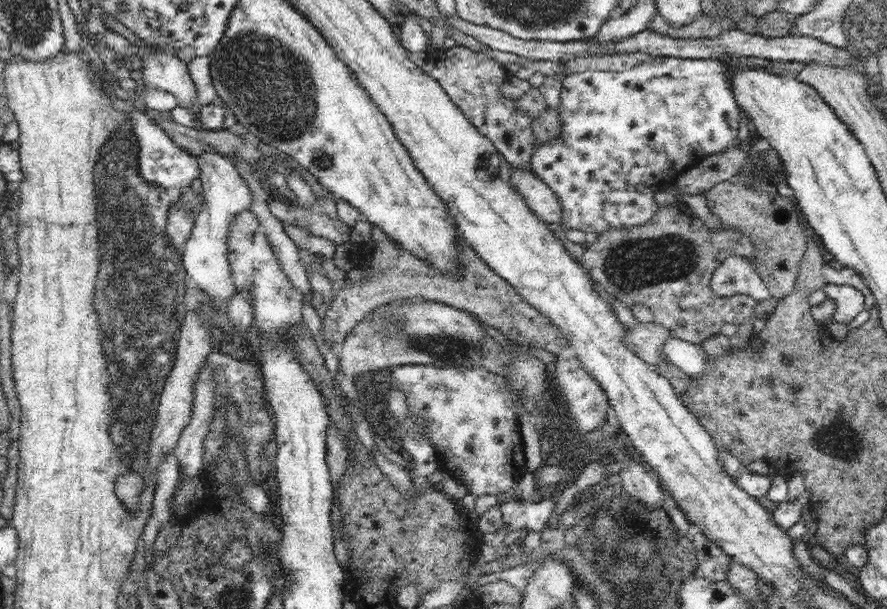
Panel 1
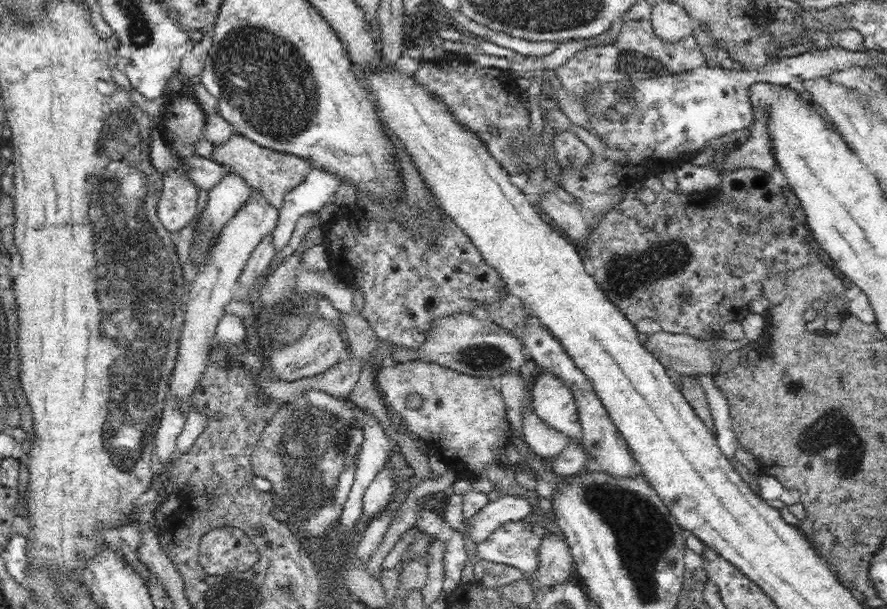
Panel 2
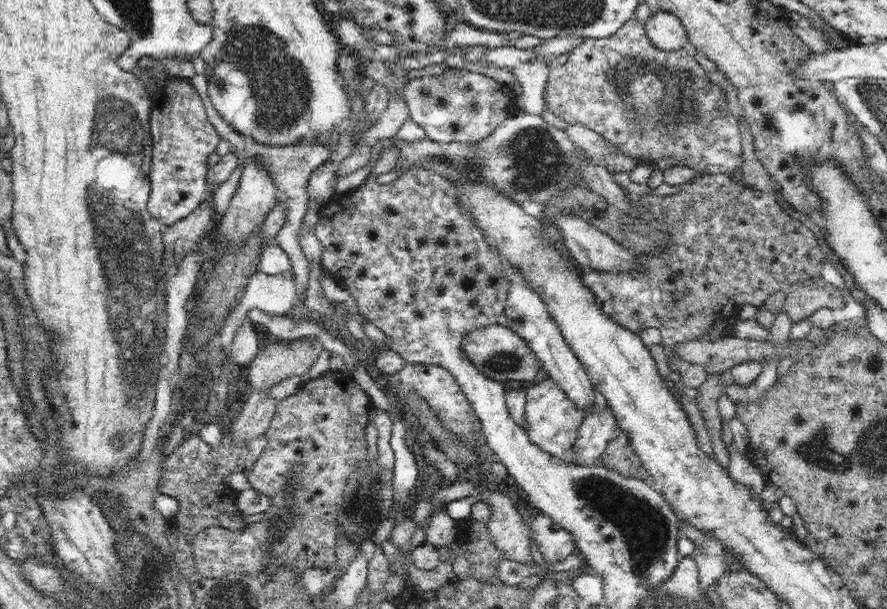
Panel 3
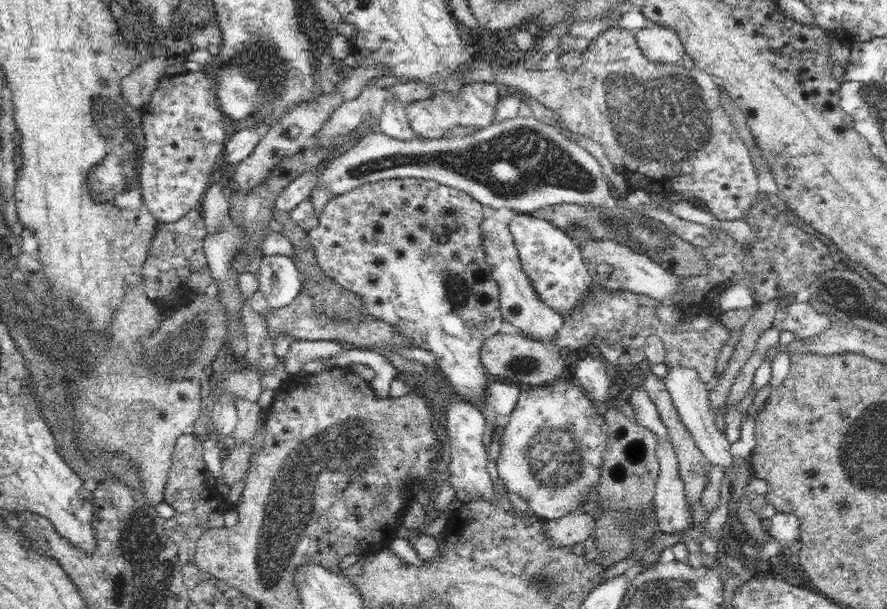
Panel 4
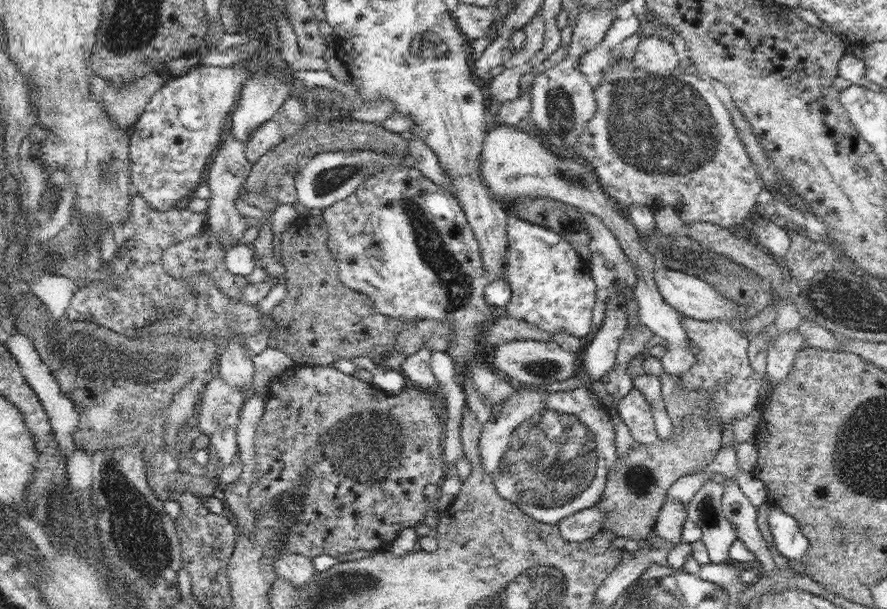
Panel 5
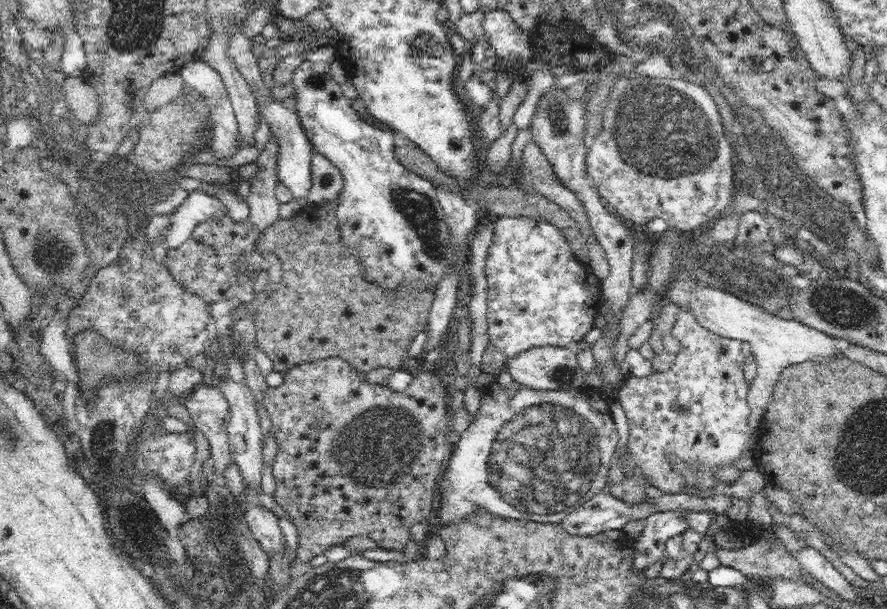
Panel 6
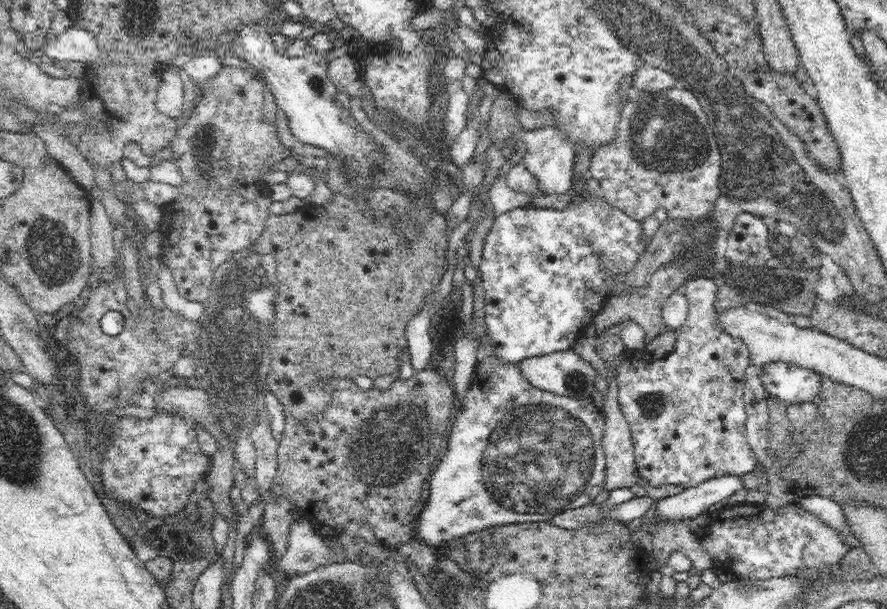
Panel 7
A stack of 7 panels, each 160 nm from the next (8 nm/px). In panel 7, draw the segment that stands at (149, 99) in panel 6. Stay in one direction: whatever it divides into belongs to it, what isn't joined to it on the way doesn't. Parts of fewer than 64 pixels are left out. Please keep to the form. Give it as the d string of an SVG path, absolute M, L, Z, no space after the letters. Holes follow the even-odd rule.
M170 65L163 72L155 103L162 116L167 116L177 127L182 123L180 114L184 105L184 85L180 79L180 69Z

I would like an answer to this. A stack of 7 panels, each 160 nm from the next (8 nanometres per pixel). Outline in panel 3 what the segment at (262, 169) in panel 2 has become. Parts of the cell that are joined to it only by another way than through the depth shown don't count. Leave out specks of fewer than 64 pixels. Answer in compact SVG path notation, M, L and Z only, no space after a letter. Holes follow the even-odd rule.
M303 140L295 145L286 146L270 146L260 143L256 144L253 150L254 154L250 156L254 157L258 163L262 163L262 167L266 167L268 173L272 175L274 185L277 188L277 202L282 203L284 213L286 213L284 224L276 233L274 243L281 246L290 259L291 272L293 272L294 280L296 281L296 302L294 302L294 308L286 315L296 322L313 319L313 314L308 312L304 305L305 302L303 302L307 289L310 265L308 258L306 258L304 251L301 249L299 237L300 227L309 207L307 184L311 172L316 170L320 164L328 161L329 154L334 150L334 143L324 145L320 141L310 143L310 141Z

